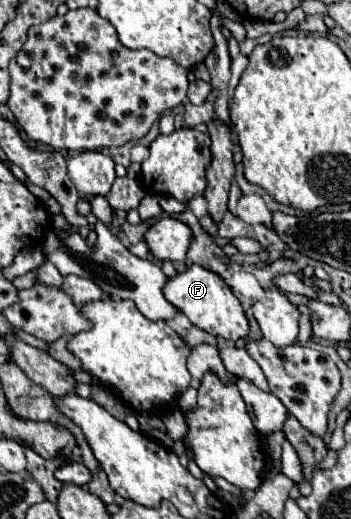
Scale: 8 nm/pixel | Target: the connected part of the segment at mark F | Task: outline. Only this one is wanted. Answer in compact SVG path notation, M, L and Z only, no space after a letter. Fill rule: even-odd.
M192 264L188 270L178 272L174 278L168 278L162 292L164 292L166 300L172 306L176 306L200 330L220 336L220 338L234 340L234 342L248 336L246 314L244 314L238 298L232 294L232 290L224 284L224 280L218 274L206 270L198 264Z

